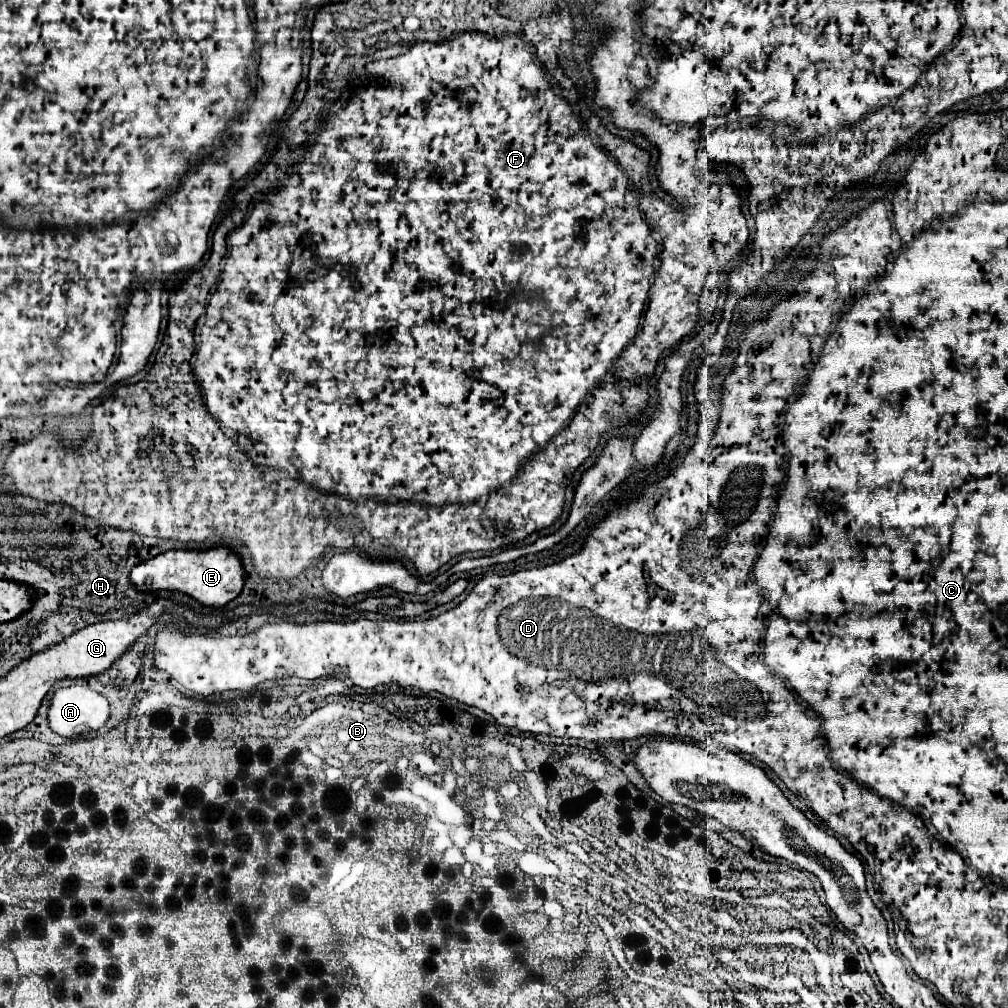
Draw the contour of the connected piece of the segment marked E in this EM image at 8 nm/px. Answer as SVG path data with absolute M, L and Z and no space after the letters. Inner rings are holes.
M208 549L208 551L166 551L148 561L138 563L130 571L130 583L138 591L178 591L190 595L200 605L206 607L224 607L230 603L244 585L244 569L240 559L224 549Z

